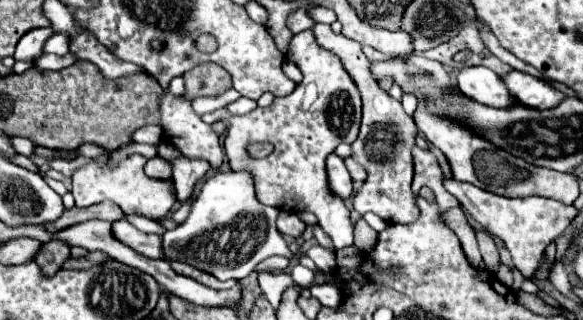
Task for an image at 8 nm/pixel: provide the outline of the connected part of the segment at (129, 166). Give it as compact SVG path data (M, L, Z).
M102 154L92 158L86 166L78 168L72 174L72 196L76 206L92 206L104 200L118 204L126 214L140 214L146 218L162 218L168 216L172 206L176 204L174 182L172 180L156 180L144 174L146 158L142 154L132 154L126 160L110 166L110 154Z

